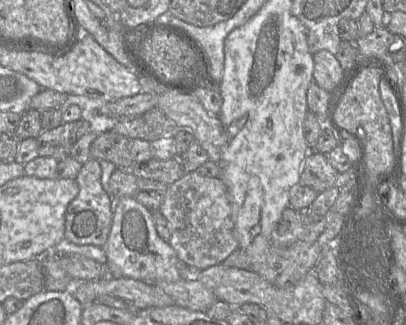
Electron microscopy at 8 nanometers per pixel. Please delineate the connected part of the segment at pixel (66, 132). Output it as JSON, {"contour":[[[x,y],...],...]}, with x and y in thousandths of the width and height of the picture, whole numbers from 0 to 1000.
{"contour":[[[202,366],[153,378],[126,400],[106,400],[89,425],[94,474],[150,495],[170,477],[180,446],[219,403],[222,378]]]}

